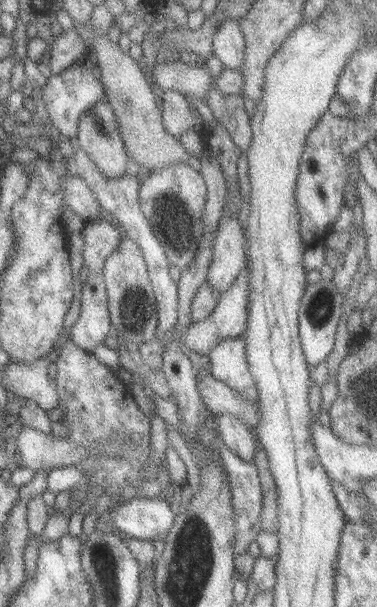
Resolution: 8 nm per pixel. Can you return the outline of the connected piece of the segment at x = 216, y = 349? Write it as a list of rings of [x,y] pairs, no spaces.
[[[244,334],[234,339],[226,339],[212,346],[207,355],[210,361],[208,373],[212,379],[222,382],[248,403],[257,402],[256,387],[248,373],[244,347]]]

